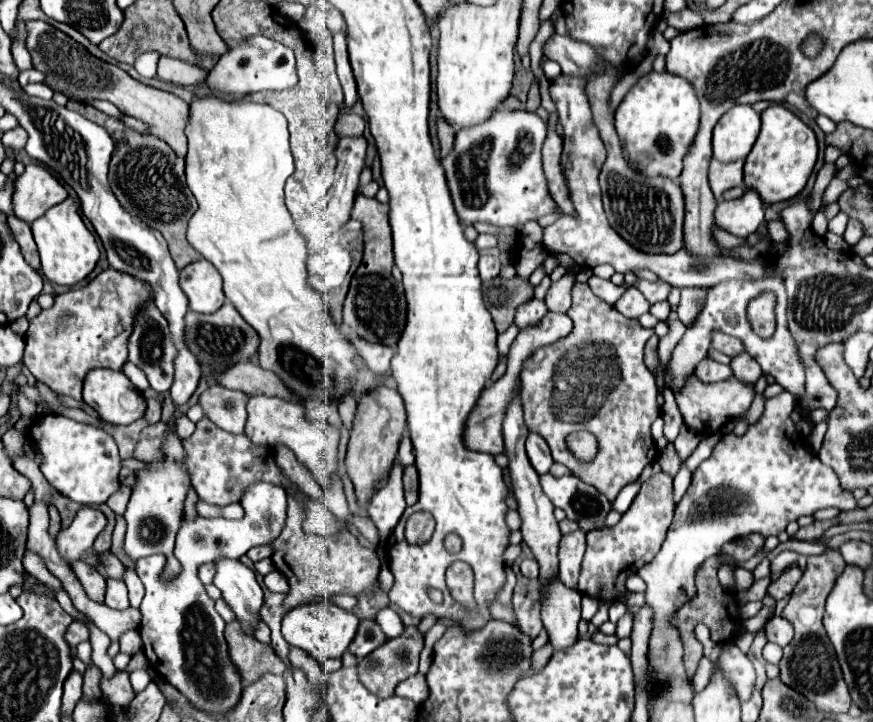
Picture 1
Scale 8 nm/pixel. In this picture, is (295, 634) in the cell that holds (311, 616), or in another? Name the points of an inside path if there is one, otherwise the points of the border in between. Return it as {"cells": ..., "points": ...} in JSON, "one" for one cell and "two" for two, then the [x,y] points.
{"cells":"one","points":[[298,622]]}

